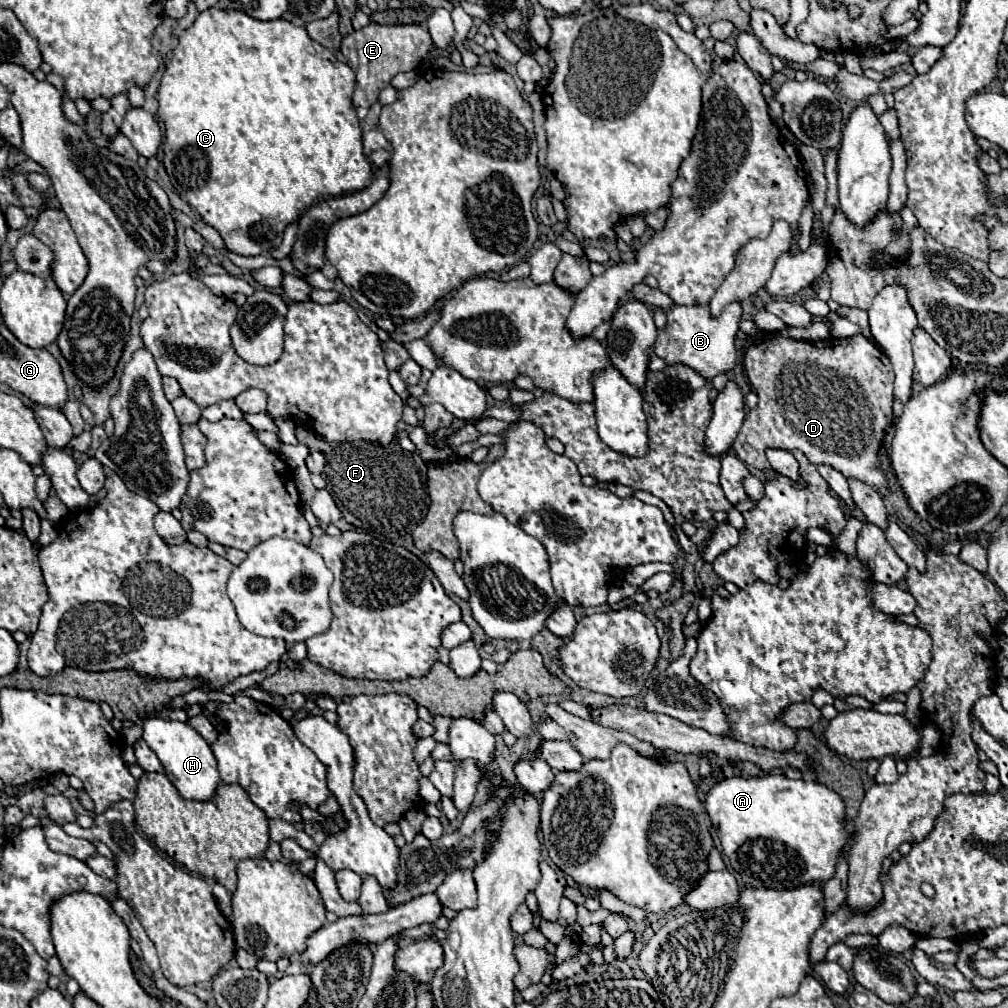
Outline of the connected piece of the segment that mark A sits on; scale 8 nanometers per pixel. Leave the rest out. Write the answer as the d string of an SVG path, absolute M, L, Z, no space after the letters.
M778 773L764 777L728 777L710 787L704 799L706 813L718 831L722 855L750 887L794 889L806 883L824 883L834 875L836 857L844 851L848 831L844 803L832 789L812 779L788 779Z

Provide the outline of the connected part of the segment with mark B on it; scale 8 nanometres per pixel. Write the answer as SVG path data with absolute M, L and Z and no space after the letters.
M732 301L726 305L726 309L718 315L712 317L708 305L674 305L666 313L666 327L658 331L658 337L652 345L652 353L664 359L668 365L672 363L684 363L706 379L712 379L718 373L726 373L734 367L736 361L736 349L734 349L734 339L738 331L742 315L742 303Z

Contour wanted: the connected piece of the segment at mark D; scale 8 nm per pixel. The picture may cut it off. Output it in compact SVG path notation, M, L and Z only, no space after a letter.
M764 333L756 339L756 343L752 343L744 355L744 369L746 369L746 375L758 395L758 405L754 409L748 409L746 413L746 419L744 419L744 425L742 429L738 431L738 437L734 441L734 449L736 449L736 455L750 467L756 467L756 469L768 469L768 461L766 461L766 455L764 451L768 447L776 447L776 449L786 449L786 451L792 451L792 449L798 449L802 451L810 463L814 465L832 465L836 471L840 471L842 475L846 477L856 477L868 485L872 485L880 495L886 495L886 477L880 469L880 461L878 461L878 449L880 449L880 443L884 439L884 429L886 425L892 423L892 405L894 405L894 371L892 371L892 363L890 359L874 345L870 343L864 335L852 335L848 339L822 339L822 341L796 341L792 337L784 337L780 333Z

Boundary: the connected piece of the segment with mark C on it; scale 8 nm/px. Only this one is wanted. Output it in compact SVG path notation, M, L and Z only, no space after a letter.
M208 9L198 15L194 25L180 35L180 43L174 49L174 55L162 75L158 89L158 119L164 121L166 139L164 139L164 167L174 185L174 191L182 195L190 207L194 207L202 221L214 227L228 251L238 255L260 255L274 251L282 243L284 229L300 219L312 205L316 205L322 197L338 197L352 191L362 191L372 183L372 169L368 159L362 153L362 129L358 125L356 109L352 105L352 93L356 85L354 71L338 61L332 51L312 41L304 27L294 27L286 19L276 21L256 21L240 11L220 11Z

